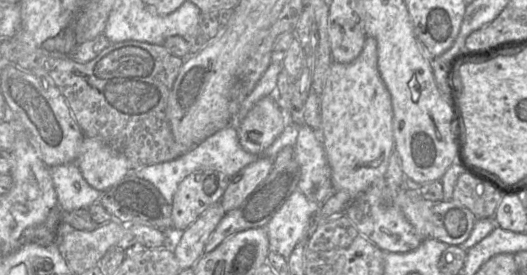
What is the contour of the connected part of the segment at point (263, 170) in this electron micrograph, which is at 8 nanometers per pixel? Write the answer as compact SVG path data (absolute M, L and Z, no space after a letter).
M261 157L230 177L229 185L220 201L225 212L238 208L266 179L273 168L273 161L274 159Z

